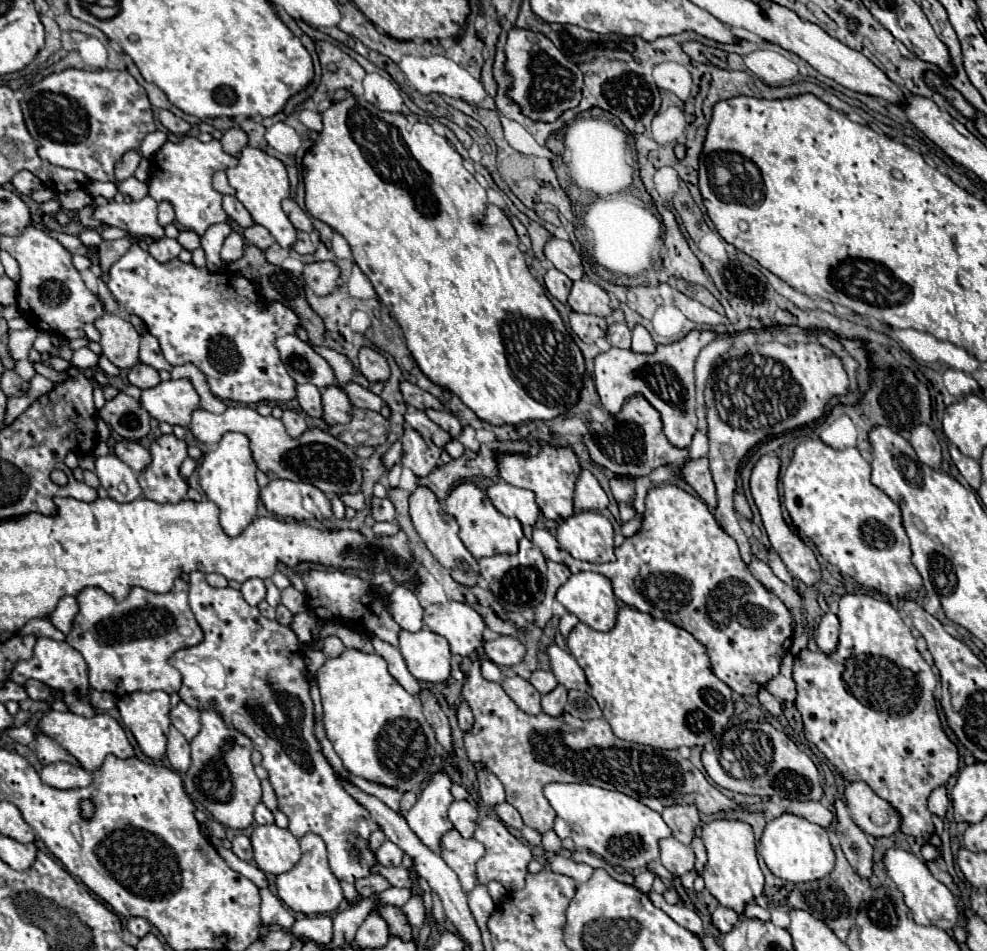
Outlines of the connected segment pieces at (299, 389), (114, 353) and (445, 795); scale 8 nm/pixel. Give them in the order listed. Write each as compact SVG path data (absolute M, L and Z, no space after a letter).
M310 383L296 385L296 399L298 399L300 407L310 417L316 417L316 419L324 417L324 407L322 407L322 401L320 401L320 391L314 385L310 385Z
M104 313L96 323L96 329L100 331L102 339L102 353L120 369L130 369L136 363L140 363L138 351L140 351L140 335L132 327L132 323L124 321L118 315Z
M440 755L434 757L436 771L432 773L428 785L420 793L416 805L404 815L410 829L428 845L432 851L440 853L440 837L450 831L454 825L450 823L446 811L450 807L452 793L450 793L450 775L446 773L446 763Z

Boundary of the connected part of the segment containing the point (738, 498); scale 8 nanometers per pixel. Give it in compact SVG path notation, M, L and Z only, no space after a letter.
M740 489L734 493L734 509L736 509L736 513L744 515L746 519L752 519L752 511L750 511L750 507L746 503L746 497L744 497L744 493Z

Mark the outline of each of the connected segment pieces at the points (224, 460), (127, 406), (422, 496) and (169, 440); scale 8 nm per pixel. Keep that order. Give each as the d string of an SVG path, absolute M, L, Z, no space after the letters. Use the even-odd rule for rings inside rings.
M226 433L216 449L208 451L200 463L198 477L200 485L210 501L214 501L220 509L220 525L230 535L240 535L256 517L258 507L258 493L260 487L256 483L256 463L252 457L250 441L244 433Z
M120 391L112 401L106 401L98 415L124 439L142 439L150 431L148 411L138 399L126 395L124 391Z
M418 485L416 487L416 491L410 495L410 501L408 503L410 503L412 523L414 523L416 531L418 531L418 535L422 537L422 541L426 543L426 547L430 549L430 553L442 563L442 567L446 567L450 571L450 575L458 583L462 583L462 585L474 585L478 581L478 561L470 555L470 551L460 541L456 519L442 509L442 503L424 485Z
M162 435L152 443L152 463L138 475L146 499L158 503L178 503L186 499L188 483L180 477L180 465L188 457L186 449L186 441L176 435Z

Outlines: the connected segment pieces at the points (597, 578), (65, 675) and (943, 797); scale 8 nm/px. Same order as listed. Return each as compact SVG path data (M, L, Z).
M576 573L560 589L556 599L582 623L596 631L612 631L618 605L610 581L600 573Z
M38 637L36 647L34 647L34 657L28 661L18 661L18 665L14 665L14 669L10 673L10 679L20 685L24 685L28 679L38 679L38 681L46 683L50 689L54 689L56 693L62 693L62 701L68 705L68 709L72 713L82 715L82 717L96 715L96 709L90 703L88 665L86 665L84 657L76 649L70 649L70 645L66 641Z
M942 785L942 787L936 787L936 789L932 791L932 795L928 797L928 809L930 809L932 813L944 817L946 811L948 811L948 807L950 807L950 799L948 799L946 787L944 787L944 785Z

